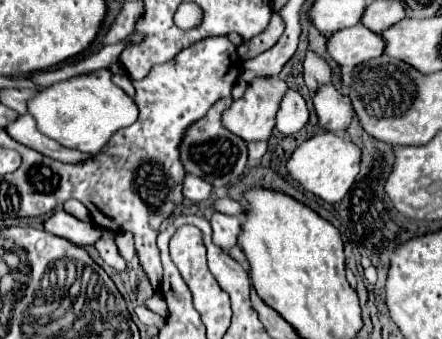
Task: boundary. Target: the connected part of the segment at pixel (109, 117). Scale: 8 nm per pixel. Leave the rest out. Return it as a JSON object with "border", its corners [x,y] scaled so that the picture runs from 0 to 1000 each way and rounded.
{"border":[[[219,204],[210,215],[174,221],[88,263],[88,274],[61,298],[61,322],[97,398],[124,410],[152,440],[174,440],[197,457],[224,451],[260,386],[296,369],[310,351],[301,292],[251,239],[251,215],[242,204]]]}

